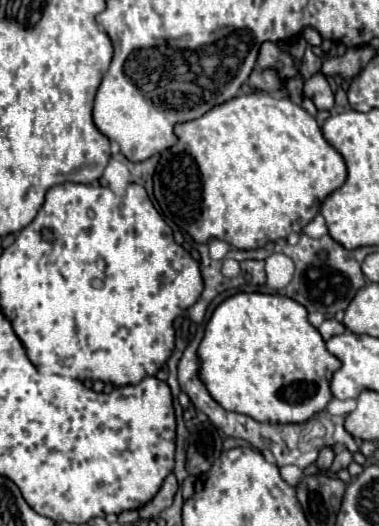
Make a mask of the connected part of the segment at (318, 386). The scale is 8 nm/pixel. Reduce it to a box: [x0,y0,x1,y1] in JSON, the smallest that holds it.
[197,292,341,422]

